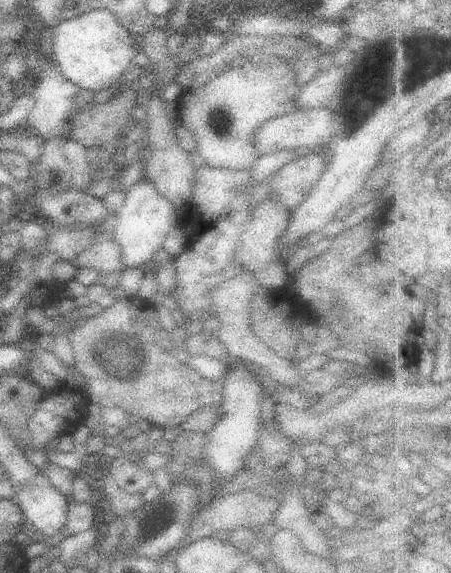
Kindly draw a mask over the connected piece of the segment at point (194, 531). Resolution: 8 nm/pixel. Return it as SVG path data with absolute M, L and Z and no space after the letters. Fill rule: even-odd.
M241 491L241 493L235 493L235 495L229 495L229 497L225 497L225 499L213 499L211 503L209 503L209 507L205 507L205 513L199 513L197 517L195 517L195 521L191 523L191 527L187 529L187 537L183 539L183 543L181 543L181 547L177 547L177 549L173 549L171 553L169 553L169 557L173 555L173 557L177 557L179 555L179 549L185 549L189 543L195 543L197 539L201 539L201 537L213 537L215 533L219 533L219 531L233 531L235 527L247 527L247 529L255 529L255 527L259 527L259 523L261 525L265 525L265 523L269 523L271 521L271 499L259 499L259 497L255 497L255 493L253 491Z

